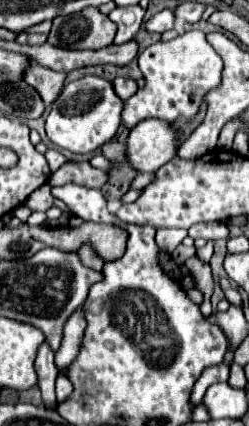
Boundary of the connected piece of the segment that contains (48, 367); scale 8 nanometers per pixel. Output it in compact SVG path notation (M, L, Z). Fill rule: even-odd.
M45 340L39 350L37 350L37 360L35 360L35 370L39 376L37 386L43 392L43 404L45 406L55 406L55 378L59 374L55 366L55 352L51 350L49 342Z

